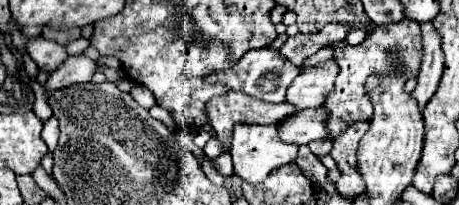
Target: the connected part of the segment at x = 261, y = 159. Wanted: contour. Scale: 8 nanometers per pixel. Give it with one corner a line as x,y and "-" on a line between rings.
235,124
233,126
233,138
231,138
231,150
229,150
231,158
233,158
233,168
235,174
241,176
245,182
257,184
263,182
271,170
289,164
291,160
297,158
297,146
293,144
285,144
279,140
277,136
277,128
275,126
259,126
259,124

